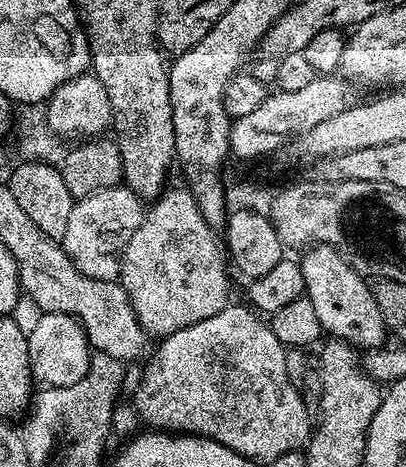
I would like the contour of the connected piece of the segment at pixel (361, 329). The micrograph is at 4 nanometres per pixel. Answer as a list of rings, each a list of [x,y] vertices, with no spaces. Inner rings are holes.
[[[316,244],[302,255],[305,256],[300,256],[299,262],[305,278],[305,295],[315,305],[315,317],[319,317],[322,332],[361,351],[380,348],[386,342],[387,332],[366,278],[347,265],[336,248]]]

